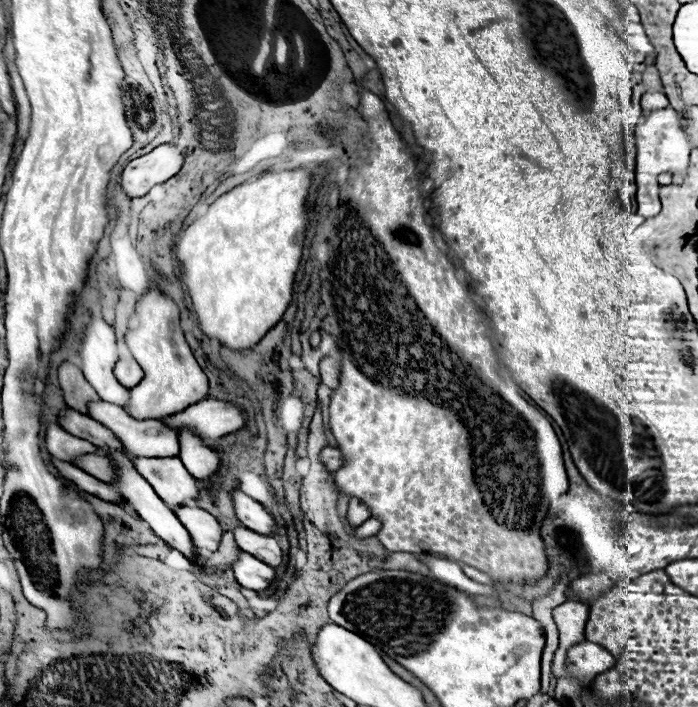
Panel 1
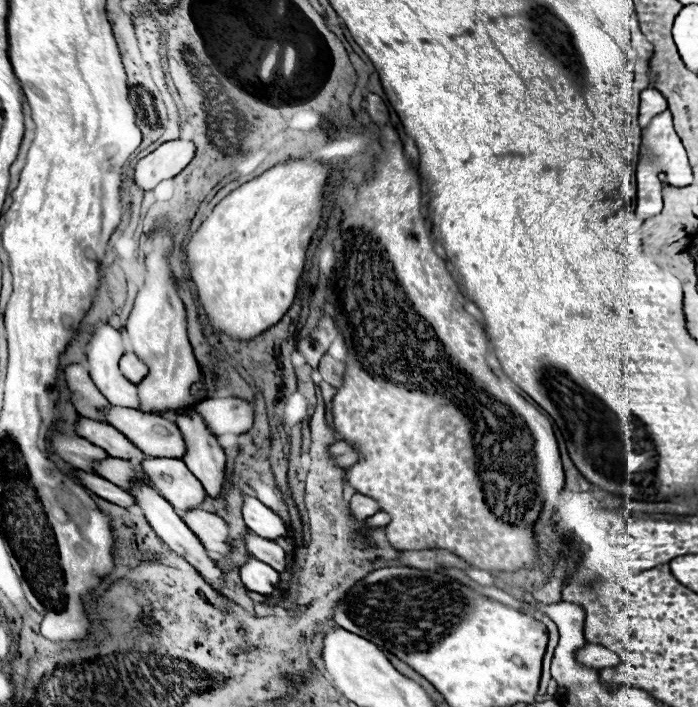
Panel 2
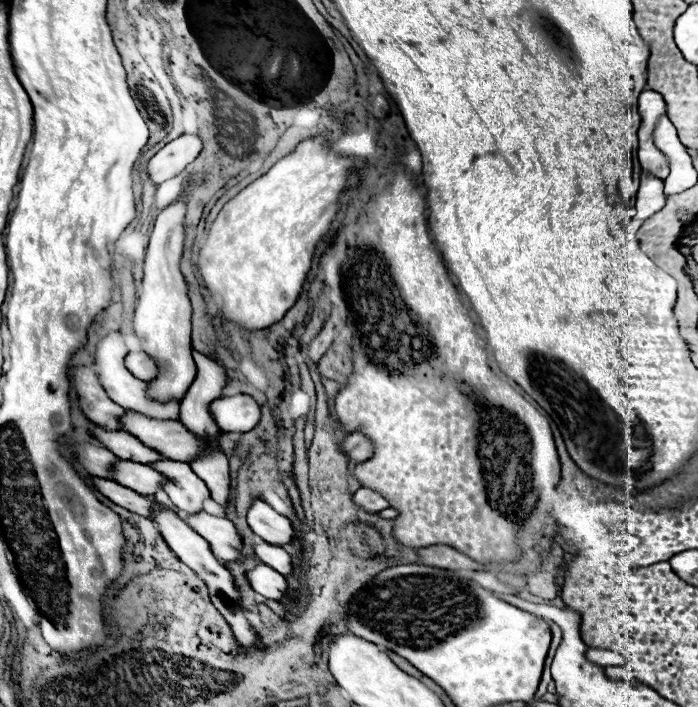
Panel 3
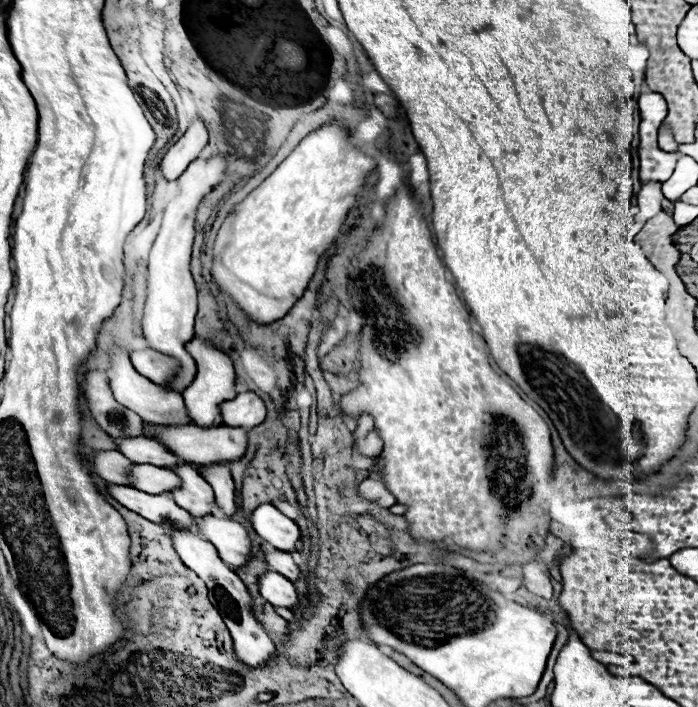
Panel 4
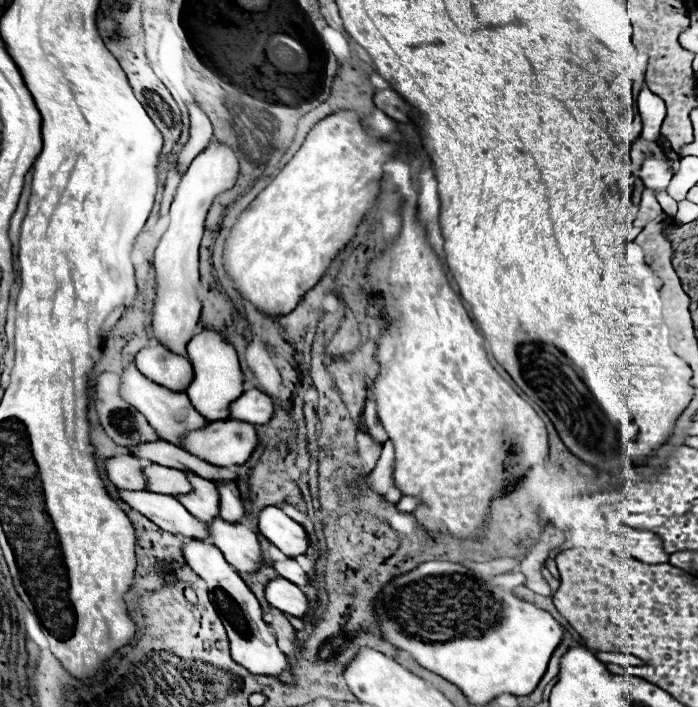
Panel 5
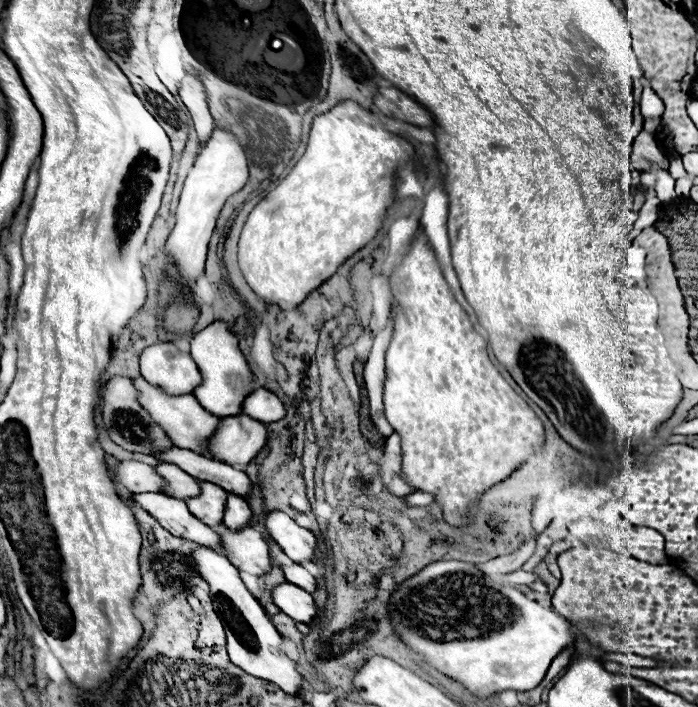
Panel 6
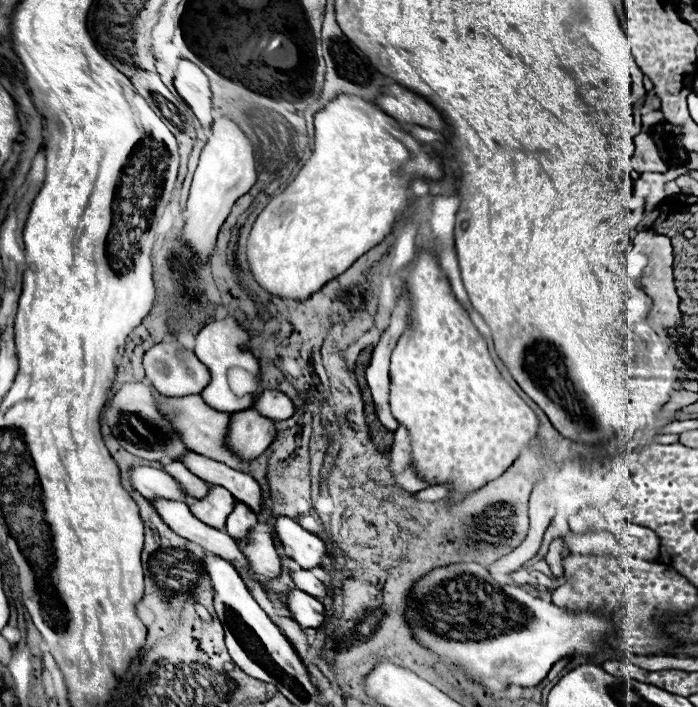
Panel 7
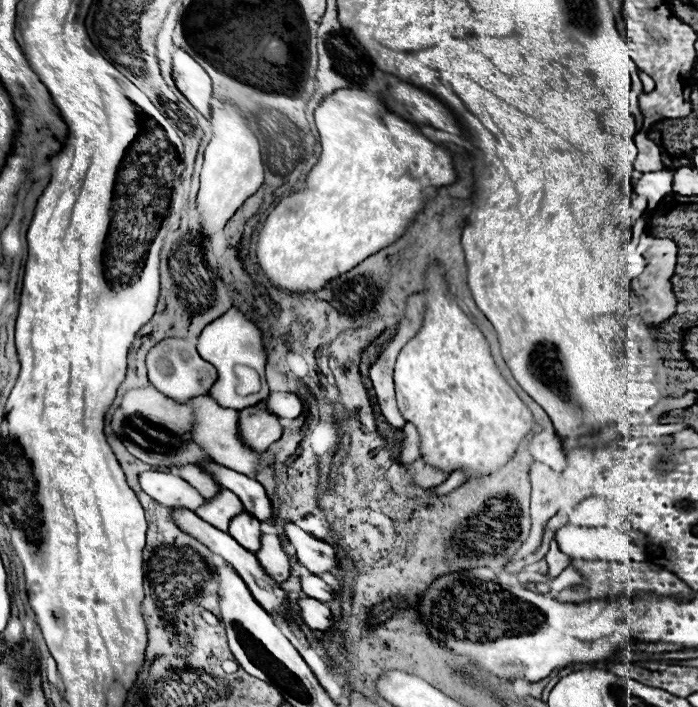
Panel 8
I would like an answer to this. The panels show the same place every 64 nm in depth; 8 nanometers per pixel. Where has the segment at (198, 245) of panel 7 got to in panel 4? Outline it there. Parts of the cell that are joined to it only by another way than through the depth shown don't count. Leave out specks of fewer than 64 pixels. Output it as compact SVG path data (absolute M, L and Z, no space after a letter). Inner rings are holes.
M224 154L210 156L210 158L196 158L186 172L178 178L178 196L166 206L162 230L150 250L148 260L148 298L142 318L142 332L150 348L174 356L182 362L182 370L174 384L164 386L170 390L182 392L196 376L196 364L192 356L186 352L186 342L194 338L194 318L198 312L198 290L192 278L190 262L192 262L192 246L196 236L196 212L200 202L210 194L218 184L224 182L228 170L228 158Z

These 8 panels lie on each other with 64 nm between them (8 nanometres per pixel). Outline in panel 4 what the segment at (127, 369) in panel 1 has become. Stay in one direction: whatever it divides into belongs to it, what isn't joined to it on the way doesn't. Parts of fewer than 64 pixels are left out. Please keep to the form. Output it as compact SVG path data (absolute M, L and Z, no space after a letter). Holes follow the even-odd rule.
M144 348L144 350L136 350L130 354L132 366L136 368L138 374L146 376L148 380L152 380L154 384L170 384L176 376L178 376L178 366L180 362L172 356L166 356L158 350L152 348Z

